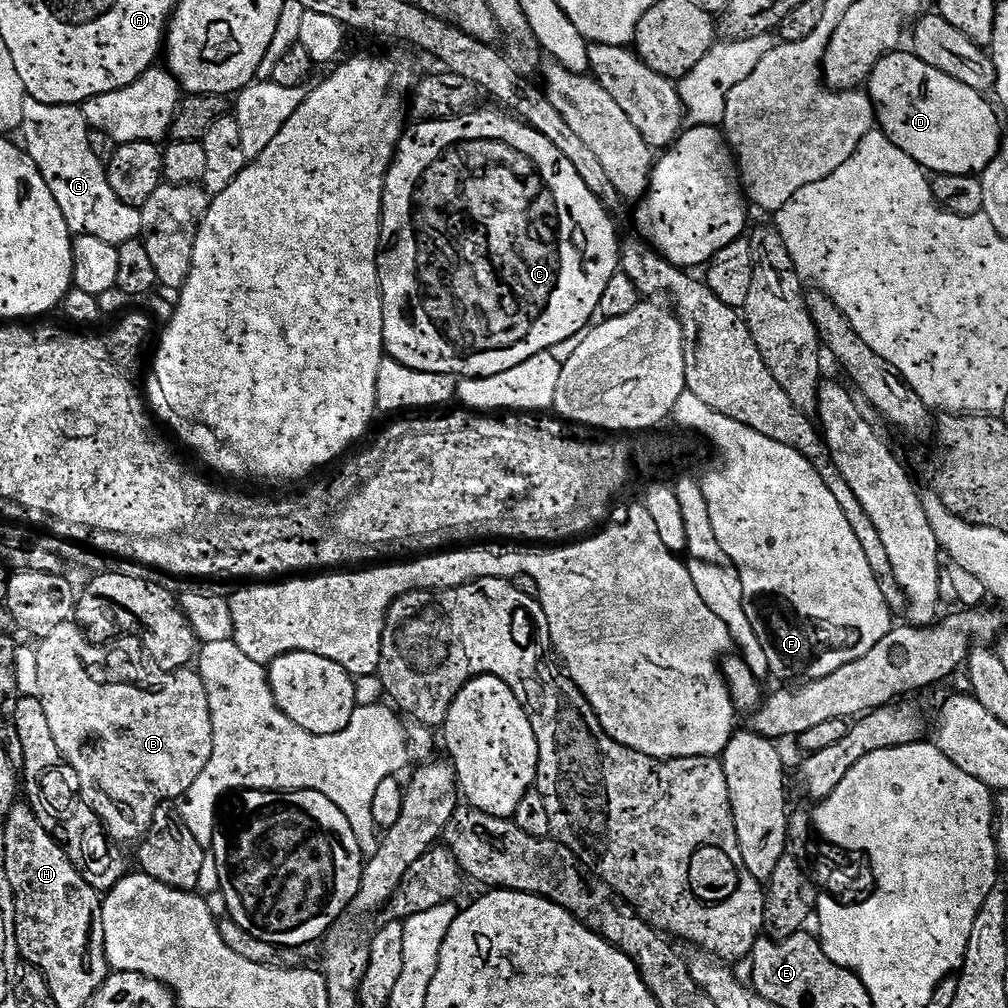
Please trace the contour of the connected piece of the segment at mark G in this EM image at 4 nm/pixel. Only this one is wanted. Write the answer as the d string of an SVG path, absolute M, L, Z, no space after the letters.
M31 98L25 99L19 131L24 132L23 147L28 157L38 166L42 178L46 178L46 186L50 186L50 194L54 194L54 202L58 202L58 210L62 210L62 218L66 218L66 226L72 232L73 237L99 238L101 242L110 242L117 246L131 240L141 239L140 209L122 202L110 188L106 164L99 161L90 150L88 123L83 111L77 105L47 104Z

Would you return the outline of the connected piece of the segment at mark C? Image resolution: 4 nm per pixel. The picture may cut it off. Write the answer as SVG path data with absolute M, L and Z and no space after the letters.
M477 106L447 120L422 120L413 123L413 128L412 125L405 127L396 147L396 158L386 174L380 215L380 257L376 259L384 319L384 350L391 359L415 372L481 380L514 370L514 366L534 358L534 354L552 352L567 340L575 341L593 323L592 315L595 317L599 313L602 292L620 267L622 239L616 233L613 213L592 193L590 186L582 182L570 158L566 158L550 138L538 134L538 130L523 120L499 107L491 107Z

